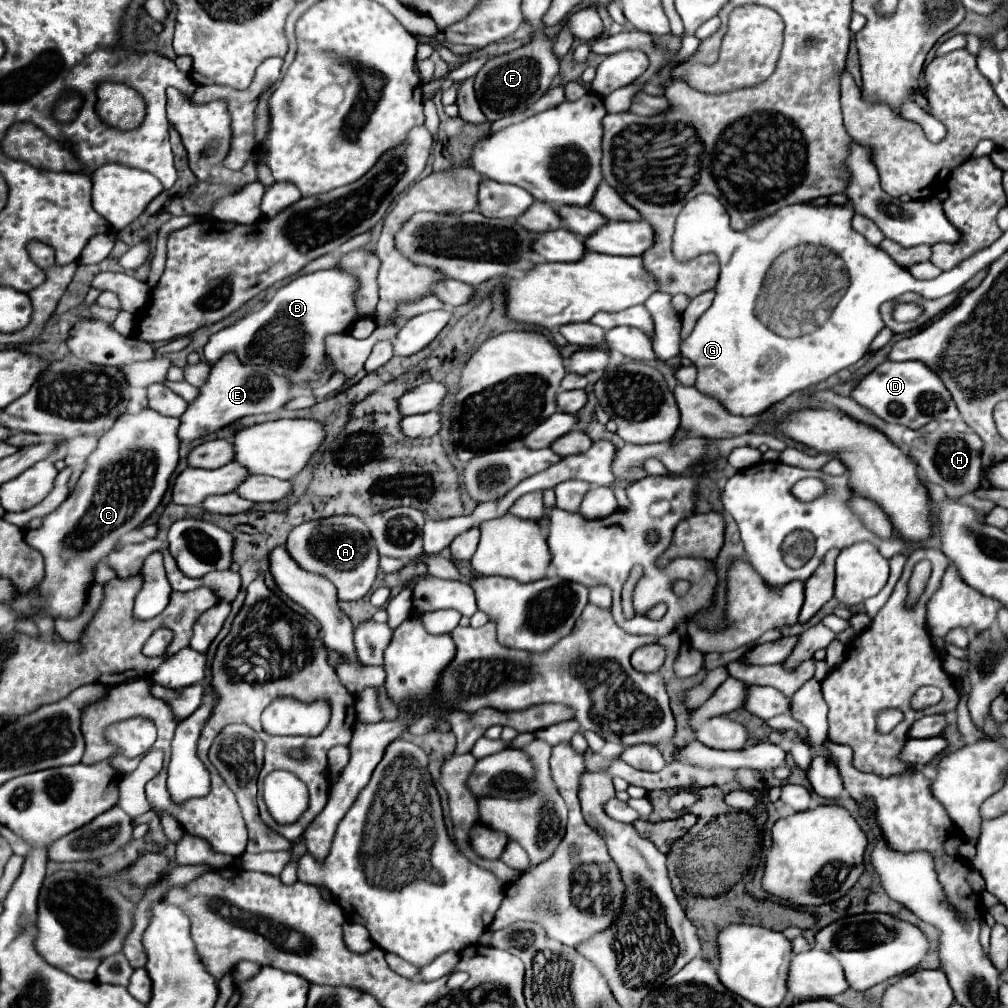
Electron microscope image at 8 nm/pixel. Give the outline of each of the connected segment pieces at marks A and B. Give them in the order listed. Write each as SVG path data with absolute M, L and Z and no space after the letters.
M352 514L318 518L296 526L288 536L288 554L298 562L300 568L328 578L338 588L340 600L362 598L378 576L380 554L376 544L368 534L368 526Z
M336 268L298 276L284 284L260 310L212 334L204 346L204 356L208 364L214 364L222 354L236 352L244 364L270 366L276 374L286 374L292 382L314 380L318 378L316 372L324 368L324 336L348 332L356 320L356 288L356 278Z

